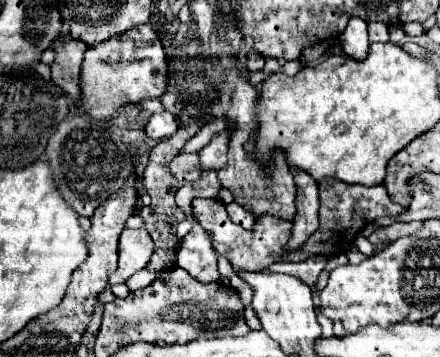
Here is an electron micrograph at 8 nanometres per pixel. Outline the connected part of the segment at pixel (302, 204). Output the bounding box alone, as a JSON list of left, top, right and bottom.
[289,167,319,249]

